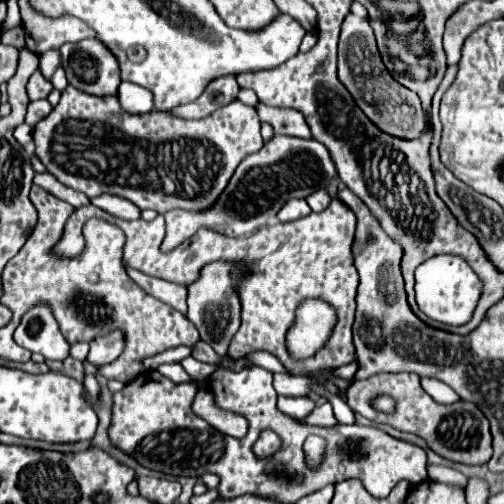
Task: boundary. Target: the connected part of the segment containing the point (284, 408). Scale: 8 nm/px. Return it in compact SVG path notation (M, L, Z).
M278 396L278 410L284 412L290 418L302 420L304 416L308 416L314 408L314 402L310 398L286 398L286 396Z

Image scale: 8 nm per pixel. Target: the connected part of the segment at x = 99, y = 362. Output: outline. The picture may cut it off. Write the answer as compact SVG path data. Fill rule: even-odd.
M112 332L108 336L100 336L96 340L90 342L90 354L88 354L88 362L96 368L114 362L120 352L124 348L124 340L120 332Z

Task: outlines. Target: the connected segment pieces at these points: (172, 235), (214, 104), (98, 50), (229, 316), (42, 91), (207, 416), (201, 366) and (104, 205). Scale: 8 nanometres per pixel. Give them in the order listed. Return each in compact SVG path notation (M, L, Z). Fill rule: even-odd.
M272 136L268 142L264 142L262 150L248 154L244 158L244 164L248 168L256 166L264 170L240 170L238 166L218 202L202 214L184 210L166 214L166 238L162 242L162 252L172 252L178 248L182 242L194 236L200 226L208 226L226 236L250 236L266 226L266 222L274 218L290 198L306 198L312 192L326 188L336 176L336 168L328 150L314 138L306 140L296 136Z
M220 76L218 80L212 80L206 86L206 92L202 92L202 96L198 100L172 108L168 112L178 118L206 118L220 106L226 106L228 102L236 100L238 90L240 88L236 82L236 76Z
M96 38L90 40L80 40L74 44L64 44L60 48L62 52L62 68L66 70L66 78L68 84L72 84L74 88L92 94L92 96L114 96L118 92L118 84L120 84L120 68L116 58L110 54L110 50L98 42Z
M208 264L202 268L200 278L188 286L188 314L186 318L198 328L200 338L208 342L218 354L226 354L230 340L234 338L236 330L240 328L240 300L238 300L238 282L246 270L242 266L232 264Z
M38 70L38 72L34 72L34 74L30 76L28 86L26 86L30 100L48 98L48 94L52 92L52 88L54 88L54 86L52 86L52 82L50 82L50 80L46 80L46 78L42 76L42 72L40 72L40 70Z
M210 392L210 400L192 400L192 410L194 410L194 414L202 416L208 424L212 424L222 434L242 438L248 430L248 422L242 420L240 414L226 412L226 410L220 410L214 406L212 392Z
M192 356L190 358L184 358L180 362L184 366L184 370L194 378L194 380L206 380L218 366L212 366L212 364L204 364L204 362L198 362L194 360Z
M102 194L90 200L94 206L106 210L108 214L122 218L122 220L138 220L140 218L140 208L134 206L132 202L120 198L120 196L112 196L112 194Z

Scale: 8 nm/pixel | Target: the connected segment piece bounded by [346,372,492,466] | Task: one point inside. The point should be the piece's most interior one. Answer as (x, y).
(459, 432)

